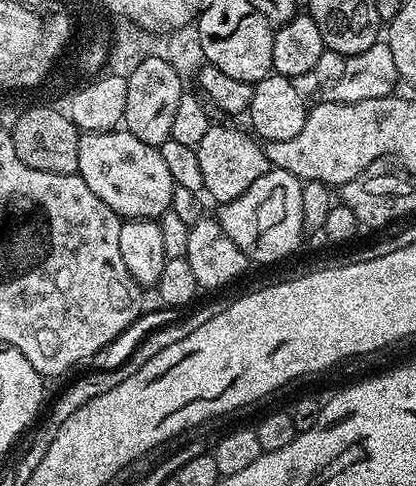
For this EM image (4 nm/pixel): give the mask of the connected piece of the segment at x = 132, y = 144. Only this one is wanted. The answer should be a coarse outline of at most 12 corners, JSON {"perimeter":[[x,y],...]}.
{"perimeter":[[130,131],[83,132],[78,174],[123,220],[171,210],[175,181]]}

